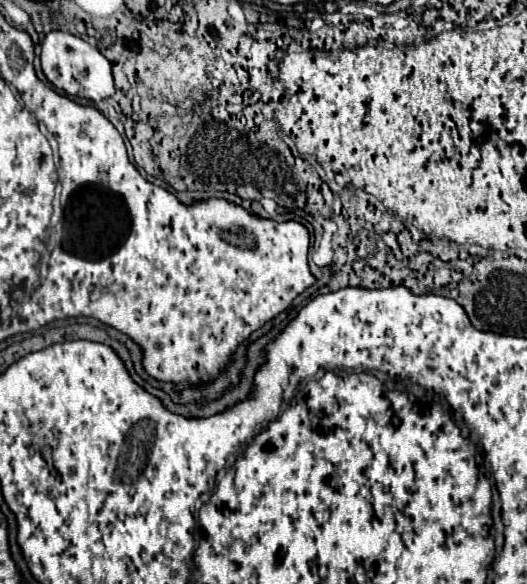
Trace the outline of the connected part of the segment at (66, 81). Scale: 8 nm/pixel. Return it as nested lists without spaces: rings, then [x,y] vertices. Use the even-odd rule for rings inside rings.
[[[63,31],[47,33],[47,37],[41,43],[41,67],[47,81],[69,95],[99,103],[115,93],[111,63],[99,53],[97,47],[91,47],[87,41],[71,33],[63,33]]]

